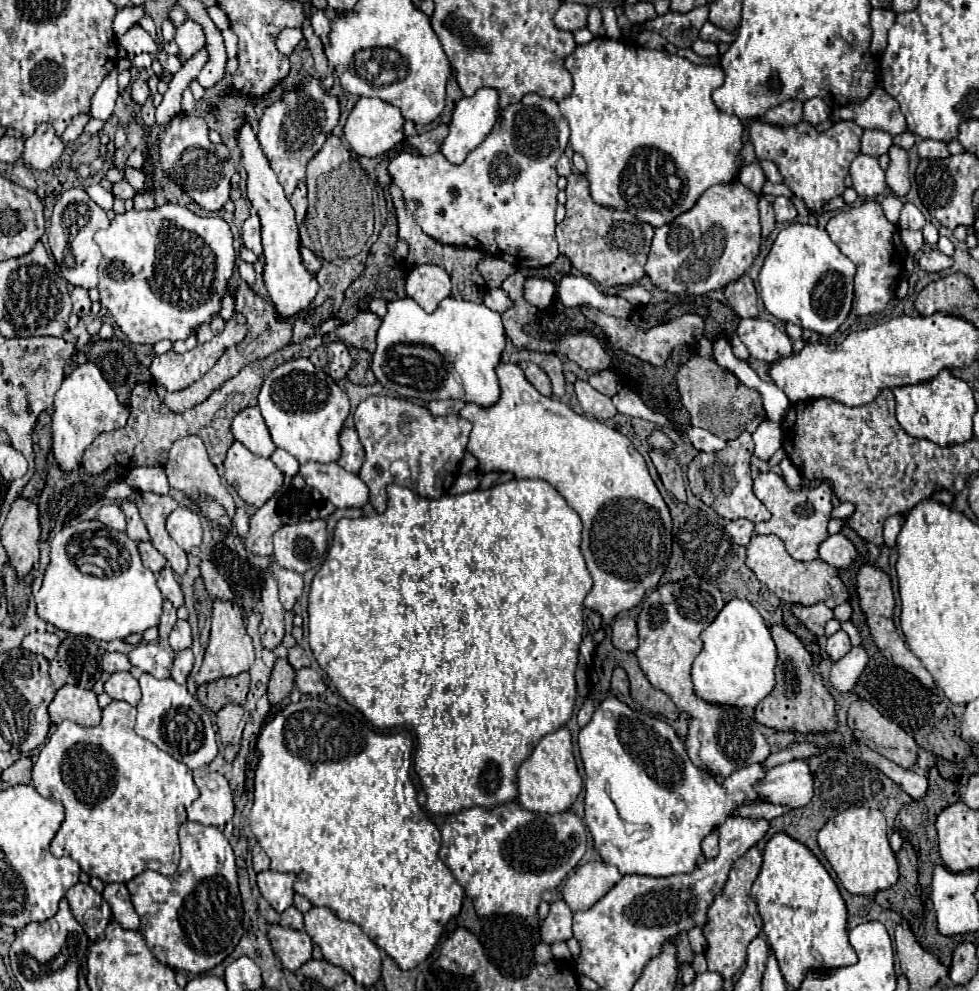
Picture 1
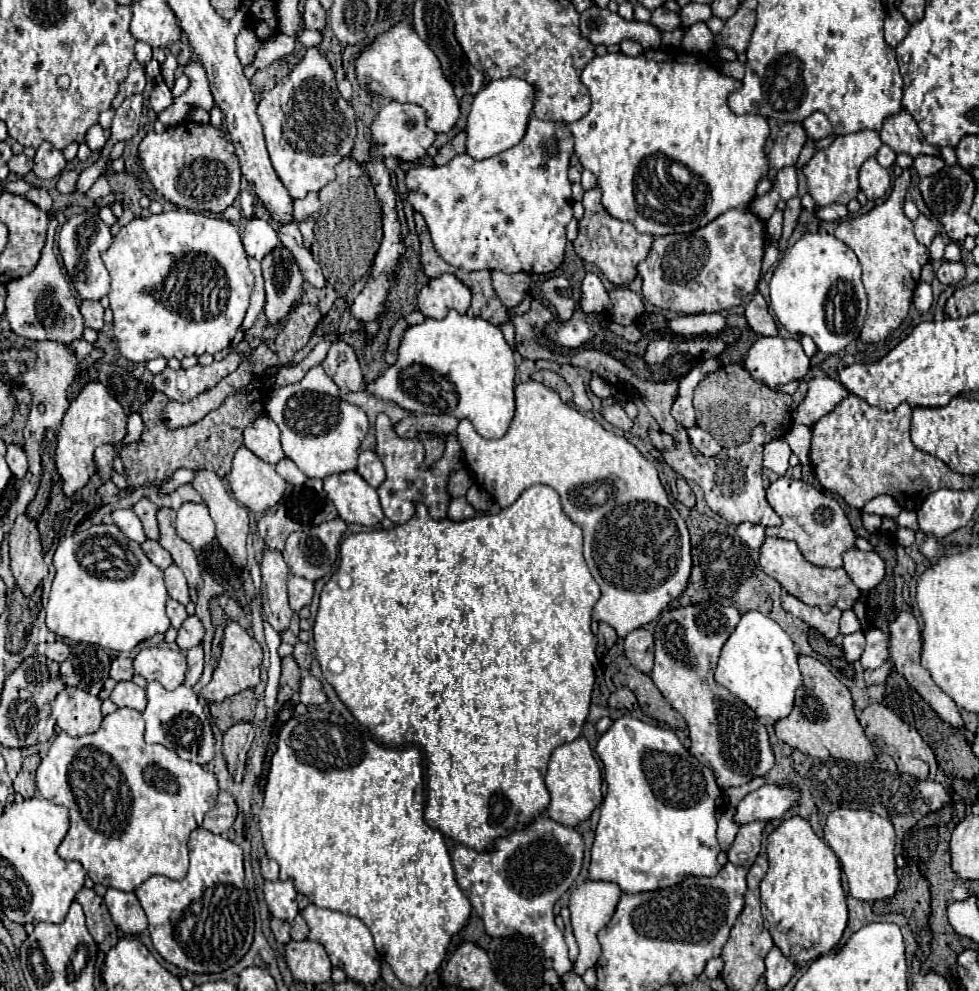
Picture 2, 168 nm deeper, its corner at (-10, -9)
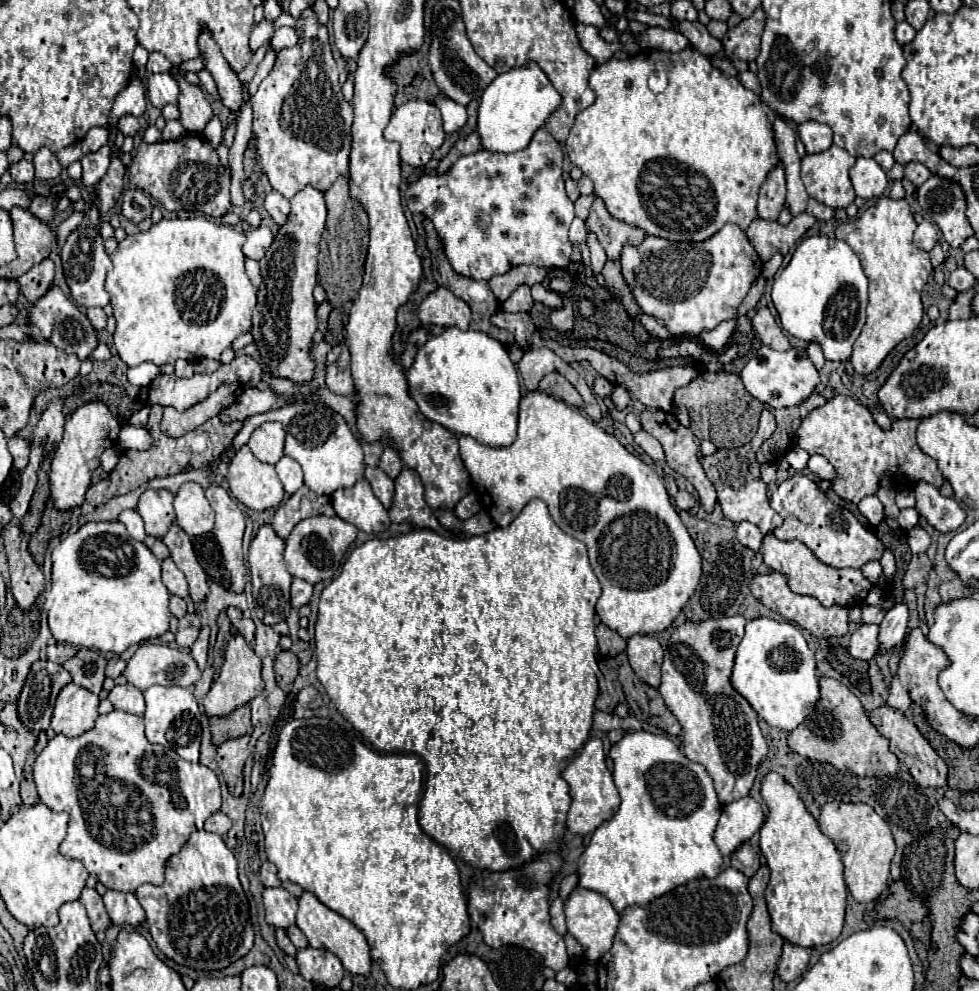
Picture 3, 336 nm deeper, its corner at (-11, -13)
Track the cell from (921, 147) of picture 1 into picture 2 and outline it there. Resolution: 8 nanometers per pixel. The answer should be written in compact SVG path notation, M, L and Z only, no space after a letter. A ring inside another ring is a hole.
M919 155L915 157L915 163L913 167L917 169L917 173L921 177L927 177L927 175L933 175L937 171L941 171L945 167L945 161L941 157L931 157L931 155Z

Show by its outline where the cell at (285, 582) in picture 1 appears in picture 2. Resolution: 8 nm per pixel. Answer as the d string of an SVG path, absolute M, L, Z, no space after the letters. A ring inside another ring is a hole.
M291 575L289 577L289 605L295 613L299 613L305 605L311 605L313 597L313 581Z

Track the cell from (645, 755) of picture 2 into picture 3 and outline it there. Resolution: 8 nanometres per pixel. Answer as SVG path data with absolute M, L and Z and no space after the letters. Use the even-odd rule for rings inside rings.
M648 731L626 733L610 749L610 757L614 761L614 783L622 803L616 815L594 831L590 845L585 847L578 863L578 885L602 893L622 913L628 905L646 907L650 901L692 879L714 879L722 871L722 855L712 835L723 806L718 803L706 769L686 759L668 737Z

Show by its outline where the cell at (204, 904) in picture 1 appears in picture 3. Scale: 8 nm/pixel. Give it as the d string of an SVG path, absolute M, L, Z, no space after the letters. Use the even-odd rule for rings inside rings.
M194 831L180 853L166 861L164 885L140 885L136 897L146 911L158 949L180 965L198 971L224 969L244 957L254 943L248 901L236 873L236 857L220 835Z

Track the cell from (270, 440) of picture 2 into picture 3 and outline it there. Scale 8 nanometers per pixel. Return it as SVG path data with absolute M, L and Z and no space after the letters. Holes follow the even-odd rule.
M262 423L254 429L248 447L258 461L274 465L284 455L284 437L282 423Z

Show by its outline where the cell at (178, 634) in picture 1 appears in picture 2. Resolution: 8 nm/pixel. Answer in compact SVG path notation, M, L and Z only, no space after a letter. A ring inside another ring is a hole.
M193 615L193 617L187 617L179 635L177 635L177 645L181 651L187 651L191 647L197 647L201 645L203 641L203 625L201 621Z

